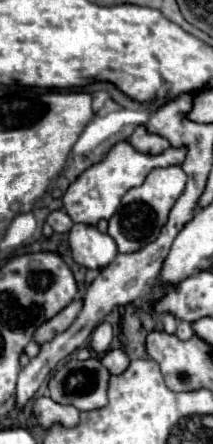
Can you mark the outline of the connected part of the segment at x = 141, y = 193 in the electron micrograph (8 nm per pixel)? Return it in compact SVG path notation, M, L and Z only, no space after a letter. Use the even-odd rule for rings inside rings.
M168 166L168 168L154 168L142 186L138 188L130 188L118 210L114 212L114 216L108 220L108 234L114 238L118 252L138 252L140 248L144 248L148 242L156 240L162 226L168 220L168 214L172 210L172 206L176 204L176 200L180 198L180 194L184 192L186 186L186 172L180 166Z

